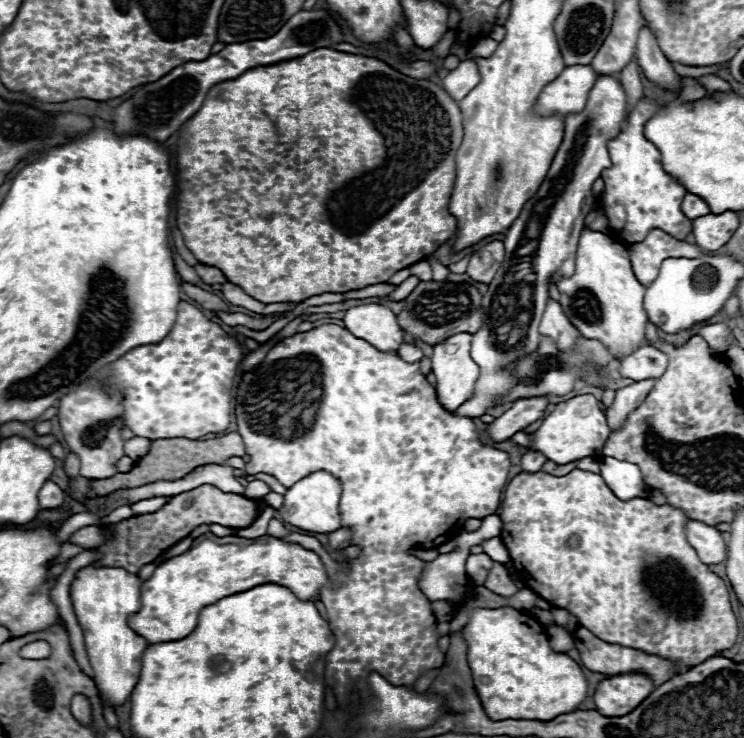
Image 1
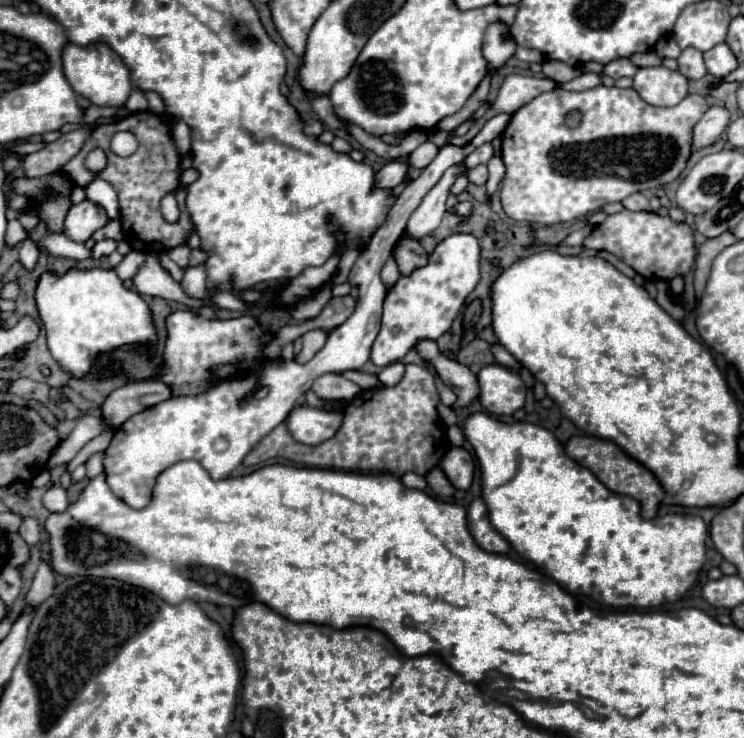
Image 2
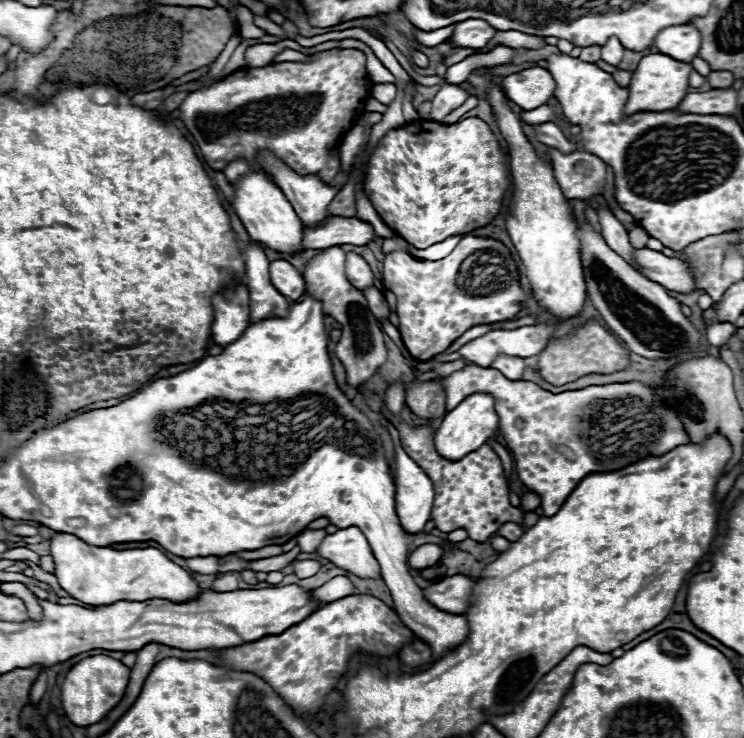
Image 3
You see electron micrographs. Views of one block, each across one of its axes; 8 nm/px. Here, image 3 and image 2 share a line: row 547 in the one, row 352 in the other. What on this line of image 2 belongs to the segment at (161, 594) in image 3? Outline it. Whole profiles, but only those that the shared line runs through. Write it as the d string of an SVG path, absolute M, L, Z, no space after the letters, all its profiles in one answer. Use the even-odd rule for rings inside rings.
M72 268L64 274L46 270L38 278L34 300L46 330L48 348L68 374L82 376L90 372L90 360L100 352L108 354L122 344L146 344L156 340L150 308L138 292L124 288L112 268Z

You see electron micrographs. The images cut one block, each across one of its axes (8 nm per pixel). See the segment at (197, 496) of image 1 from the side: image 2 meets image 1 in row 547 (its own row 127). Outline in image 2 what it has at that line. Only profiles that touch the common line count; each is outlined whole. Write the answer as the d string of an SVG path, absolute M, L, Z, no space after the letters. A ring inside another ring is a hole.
M150 110L128 114L122 120L116 120L112 124L96 128L90 134L90 138L86 140L86 144L82 146L82 150L62 168L62 172L66 172L82 188L86 184L90 184L94 178L102 178L114 186L114 190L118 192L118 200L120 200L120 214L122 214L120 220L122 220L124 240L130 244L132 250L138 250L144 254L166 252L166 250L172 250L180 244L186 244L188 236L194 232L194 224L190 222L190 214L186 214L186 186L180 182L180 174L182 174L180 152L174 144L170 124L172 124L172 120L166 114L154 114ZM120 130L132 132L140 142L138 150L128 158L116 156L114 152L110 152L110 146L108 146L112 134L116 134ZM94 148L102 148L106 152L108 162L106 162L106 168L102 172L92 172L84 166L86 156ZM166 194L174 194L178 200L180 218L174 224L168 224L160 212L160 200Z

